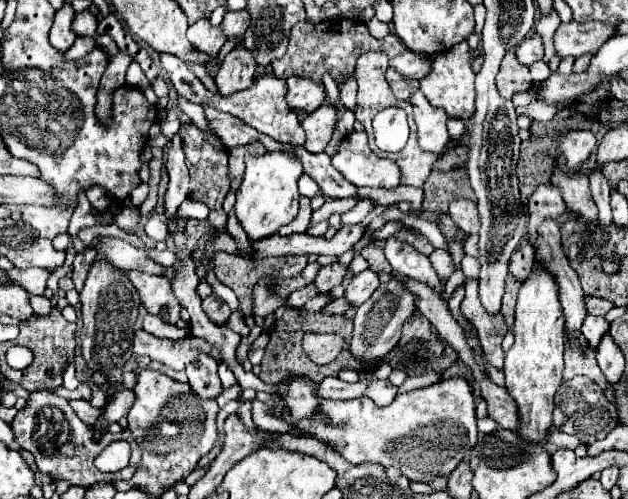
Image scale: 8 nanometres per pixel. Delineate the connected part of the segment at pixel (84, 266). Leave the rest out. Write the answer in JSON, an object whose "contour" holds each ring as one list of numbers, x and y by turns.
{"contour":[[85,248,83,252,77,254,77,258,73,262,73,274,71,274,71,278,75,282,77,292,81,292,83,284,85,284,85,278,89,274,89,266,93,264,93,258,95,258,95,250,93,248]]}

